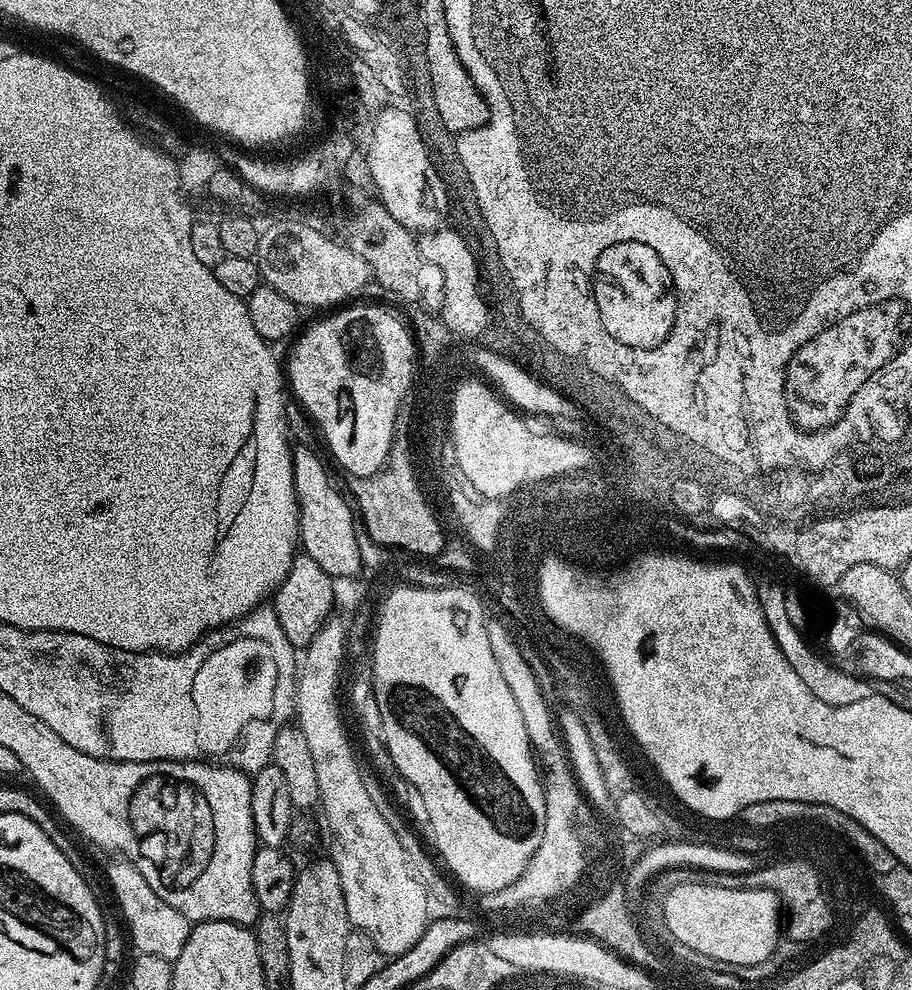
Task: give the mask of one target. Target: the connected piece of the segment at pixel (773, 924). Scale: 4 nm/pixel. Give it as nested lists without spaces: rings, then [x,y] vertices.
[[[679,884],[663,901],[664,924],[678,938],[680,946],[720,964],[737,964],[743,970],[770,959],[782,939],[782,905],[770,890],[730,890],[722,886]]]

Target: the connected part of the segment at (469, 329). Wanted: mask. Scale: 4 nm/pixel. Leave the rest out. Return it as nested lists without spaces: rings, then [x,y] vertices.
[[[441,226],[435,231],[425,232],[419,237],[420,249],[426,258],[430,258],[430,262],[434,262],[434,266],[438,266],[438,270],[442,270],[444,275],[444,304],[438,313],[439,317],[443,320],[445,326],[449,328],[453,337],[460,338],[460,336],[465,336],[468,340],[474,338],[476,340],[489,331],[490,304],[482,291],[482,273],[478,267],[477,253],[475,251],[472,253],[468,249],[467,242],[459,236],[461,233],[459,231],[456,232],[451,232],[448,226]]]

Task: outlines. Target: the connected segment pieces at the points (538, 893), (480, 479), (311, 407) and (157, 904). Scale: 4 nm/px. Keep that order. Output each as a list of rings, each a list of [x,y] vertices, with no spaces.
[[[568,749],[560,752],[560,760],[567,760],[564,768],[548,768],[548,764],[538,764],[544,781],[544,797],[546,798],[546,818],[544,819],[544,837],[538,850],[532,855],[528,869],[510,886],[497,892],[489,892],[479,897],[484,908],[493,908],[496,912],[504,912],[507,908],[520,908],[523,904],[536,904],[539,900],[555,901],[561,897],[568,884],[576,880],[581,867],[581,844],[574,831],[574,826],[582,815],[580,785],[575,780],[573,761],[568,759]]]
[[[464,378],[460,382],[462,386],[454,402],[456,448],[459,448],[464,472],[468,472],[476,488],[497,496],[500,492],[508,492],[508,488],[516,488],[516,484],[524,484],[524,480],[540,480],[540,476],[569,472],[572,468],[580,468],[580,464],[588,464],[588,452],[580,448],[583,439],[561,434],[539,436],[524,421],[527,419],[513,411],[483,379]]]
[[[355,304],[337,307],[321,315],[324,317],[314,321],[304,333],[301,331],[291,341],[288,364],[286,360],[286,380],[291,395],[303,405],[323,443],[328,443],[333,458],[352,478],[372,476],[387,464],[392,442],[398,436],[396,415],[405,407],[407,400],[404,399],[412,388],[412,375],[418,369],[418,353],[409,325],[376,304]]]
[[[130,862],[112,864],[108,868],[108,880],[112,883],[112,892],[120,903],[119,915],[126,925],[130,944],[136,947],[137,953],[155,954],[157,958],[166,958],[175,962],[178,954],[182,954],[182,946],[186,946],[186,938],[192,933],[193,925],[174,906],[166,906],[154,890],[142,878],[142,874]]]

